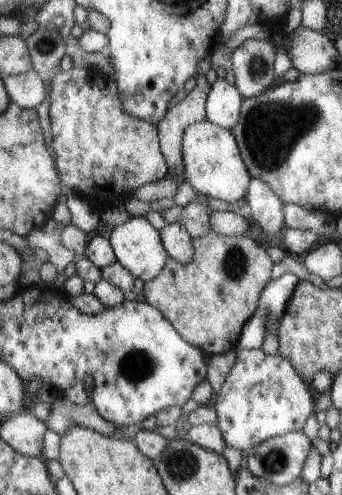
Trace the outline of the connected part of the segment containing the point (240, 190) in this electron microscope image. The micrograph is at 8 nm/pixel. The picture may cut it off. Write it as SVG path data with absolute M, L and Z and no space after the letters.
M210 121L194 123L184 131L183 159L185 181L201 197L220 199L234 204L244 198L250 187L252 175L248 173L248 169L244 165L244 159L240 156L233 134Z

